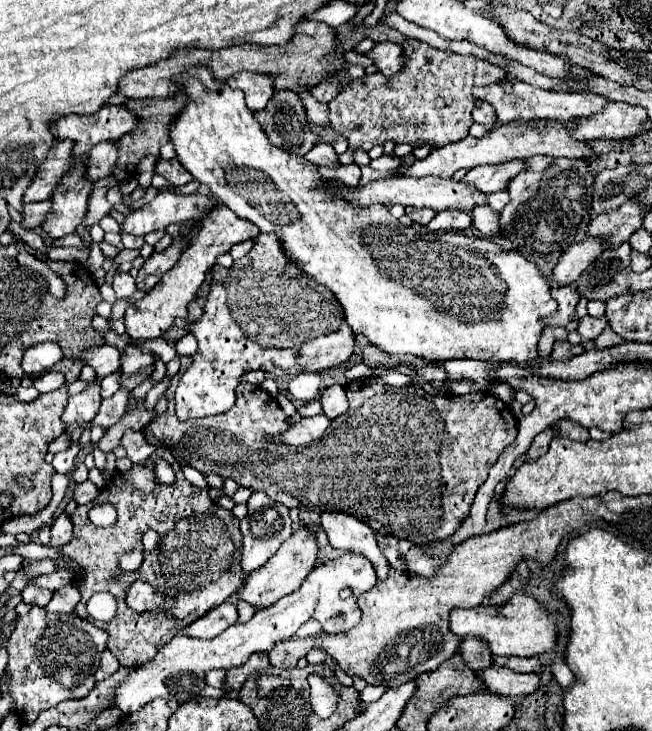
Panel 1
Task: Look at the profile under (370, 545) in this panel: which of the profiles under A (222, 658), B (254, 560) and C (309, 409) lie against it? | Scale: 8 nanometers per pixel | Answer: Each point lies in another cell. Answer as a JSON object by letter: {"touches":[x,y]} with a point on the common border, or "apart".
{"A":{"touches":[367,558]},"B":"apart","C":"apart"}

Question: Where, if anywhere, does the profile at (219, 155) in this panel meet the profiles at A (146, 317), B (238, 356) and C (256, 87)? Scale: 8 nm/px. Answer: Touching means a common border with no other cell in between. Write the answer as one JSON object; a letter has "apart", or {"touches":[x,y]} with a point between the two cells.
{"A":{"touches":[239,217]},"B":{"touches":[311,278]},"C":{"touches":[243,96]}}

